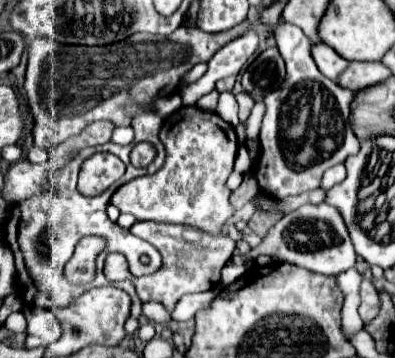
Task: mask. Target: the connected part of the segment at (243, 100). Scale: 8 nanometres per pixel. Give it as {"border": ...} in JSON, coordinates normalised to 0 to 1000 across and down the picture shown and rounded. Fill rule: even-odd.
{"border":[[[615,257],[615,263],[600,263],[595,274],[600,274],[600,291],[605,291],[605,335],[610,335],[610,341],[620,341],[646,285],[641,285],[641,274],[635,274],[625,257]]]}

